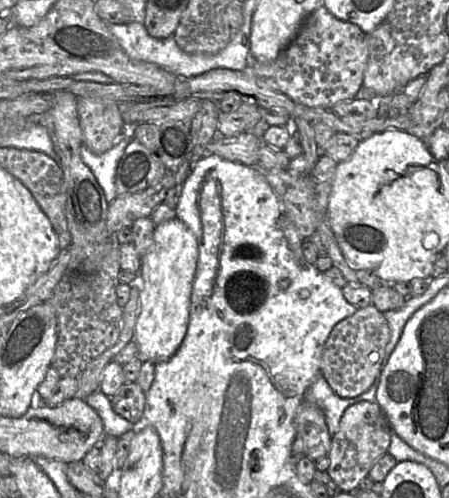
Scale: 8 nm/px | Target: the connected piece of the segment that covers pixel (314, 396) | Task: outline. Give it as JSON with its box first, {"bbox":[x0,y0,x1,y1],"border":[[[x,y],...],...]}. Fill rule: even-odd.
{"bbox":[305,374,358,435],"border":[[[322,374],[318,375],[305,392],[305,400],[319,407],[324,415],[329,433],[333,435],[339,430],[340,421],[351,405],[358,403],[354,398],[342,398],[329,386]]]}

